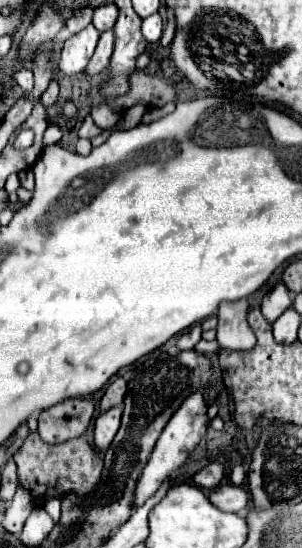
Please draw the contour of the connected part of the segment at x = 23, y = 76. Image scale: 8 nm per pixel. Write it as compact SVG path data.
M22 67L16 69L16 81L24 93L30 93L30 89L34 87L34 77L32 77L30 69L22 69Z

